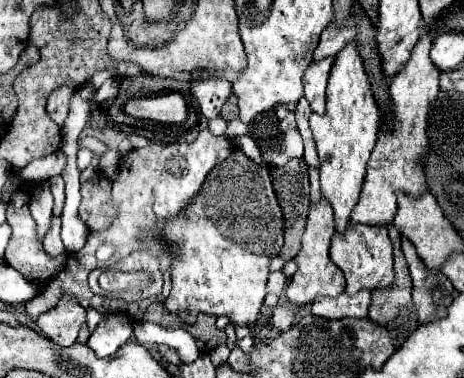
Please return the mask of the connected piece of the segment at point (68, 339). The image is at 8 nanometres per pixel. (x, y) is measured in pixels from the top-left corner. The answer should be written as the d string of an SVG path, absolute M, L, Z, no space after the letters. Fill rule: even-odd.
M63 294L57 306L39 316L39 328L49 340L59 346L73 346L83 322L85 308L71 294Z

